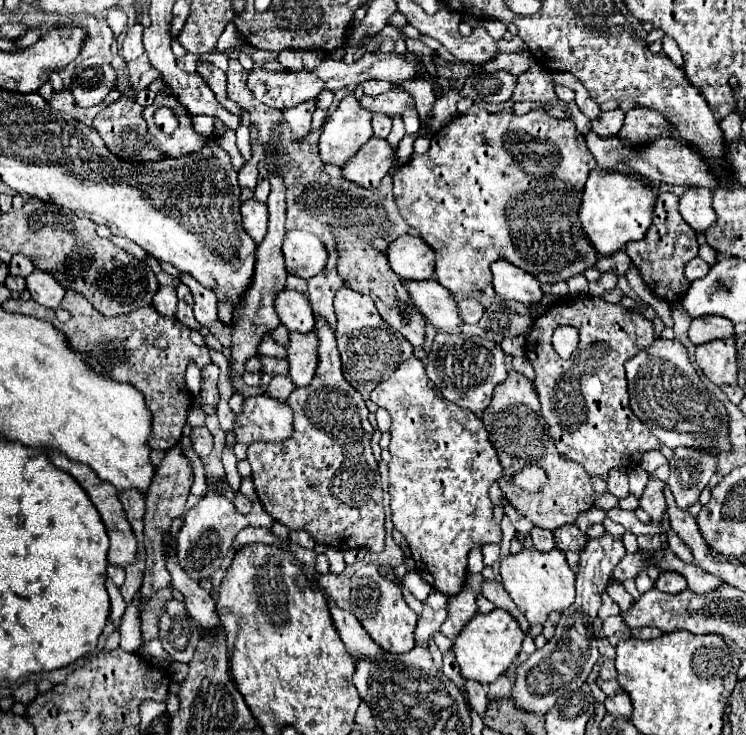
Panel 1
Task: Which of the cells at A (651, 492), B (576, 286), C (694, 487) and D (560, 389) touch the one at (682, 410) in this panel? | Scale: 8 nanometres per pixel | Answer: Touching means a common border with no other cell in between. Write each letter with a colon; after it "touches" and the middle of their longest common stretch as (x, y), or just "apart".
A: apart
B: apart
C: touches (697, 447)
D: touches (628, 394)

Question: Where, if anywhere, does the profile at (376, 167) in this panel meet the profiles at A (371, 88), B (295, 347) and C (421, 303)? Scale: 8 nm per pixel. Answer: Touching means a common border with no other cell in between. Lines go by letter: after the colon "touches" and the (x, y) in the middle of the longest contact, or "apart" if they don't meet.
A: apart
B: apart
C: apart

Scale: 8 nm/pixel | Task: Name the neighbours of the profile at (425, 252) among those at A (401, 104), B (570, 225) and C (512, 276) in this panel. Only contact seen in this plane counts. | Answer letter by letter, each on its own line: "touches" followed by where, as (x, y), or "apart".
A: apart
B: touches (433, 253)
C: apart

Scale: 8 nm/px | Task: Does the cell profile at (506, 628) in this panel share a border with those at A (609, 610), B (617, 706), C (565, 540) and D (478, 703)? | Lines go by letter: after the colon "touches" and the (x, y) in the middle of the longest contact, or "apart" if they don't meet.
A: apart
B: apart
C: apart
D: touches (476, 681)

